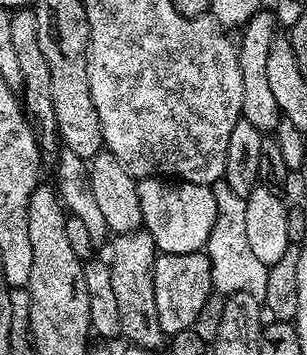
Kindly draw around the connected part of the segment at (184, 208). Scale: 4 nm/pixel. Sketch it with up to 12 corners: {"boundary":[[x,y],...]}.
{"boundary":[[144,176],[143,228],[160,253],[206,249],[211,186]]}

